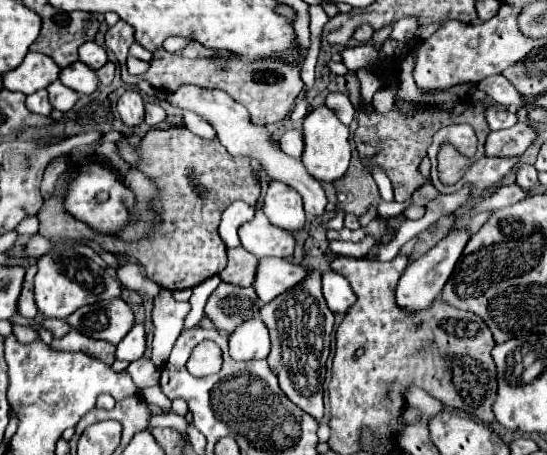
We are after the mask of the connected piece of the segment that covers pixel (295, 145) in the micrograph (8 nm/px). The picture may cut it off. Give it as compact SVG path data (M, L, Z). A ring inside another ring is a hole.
M295 128L287 130L287 132L281 136L279 146L281 146L281 150L283 150L285 154L299 158L299 156L303 154L303 132L301 132L301 130L295 130Z

